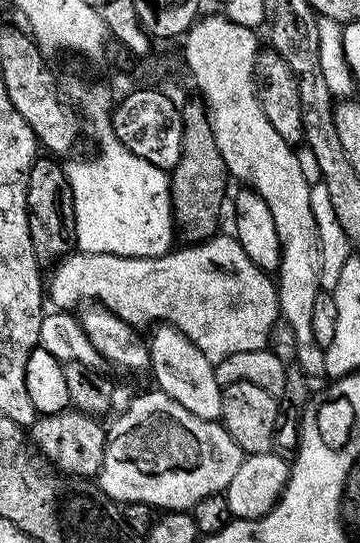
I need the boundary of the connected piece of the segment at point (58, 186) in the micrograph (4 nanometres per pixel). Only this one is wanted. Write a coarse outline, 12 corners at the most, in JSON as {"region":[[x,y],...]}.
{"region":[[35,159],[26,213],[43,261],[77,245],[65,167]]}

